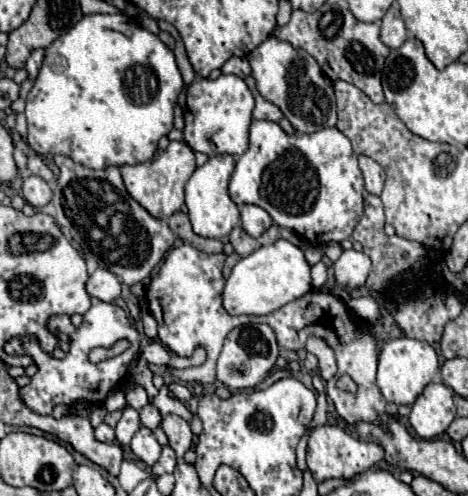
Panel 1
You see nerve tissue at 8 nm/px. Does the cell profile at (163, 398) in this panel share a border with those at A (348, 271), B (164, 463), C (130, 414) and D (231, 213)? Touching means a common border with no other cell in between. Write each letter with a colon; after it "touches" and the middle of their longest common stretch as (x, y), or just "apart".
A: apart
B: apart
C: apart
D: apart

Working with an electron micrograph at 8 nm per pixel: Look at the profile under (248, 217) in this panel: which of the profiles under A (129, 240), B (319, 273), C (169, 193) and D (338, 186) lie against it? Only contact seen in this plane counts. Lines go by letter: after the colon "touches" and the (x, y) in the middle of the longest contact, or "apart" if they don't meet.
A: apart
B: apart
C: apart
D: touches (261, 208)

